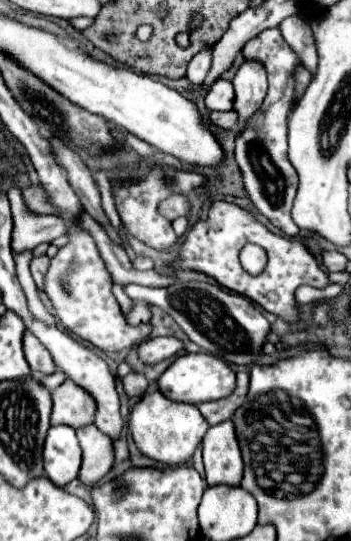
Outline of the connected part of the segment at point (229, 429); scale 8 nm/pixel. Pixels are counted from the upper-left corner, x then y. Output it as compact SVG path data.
M227 420L217 426L211 426L203 436L201 448L207 484L239 486L243 476L243 460L233 432L233 422Z

